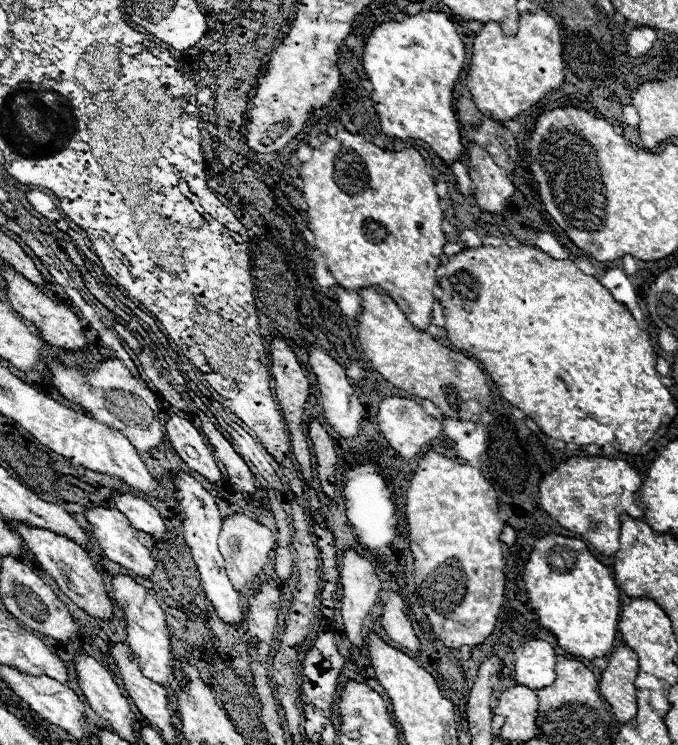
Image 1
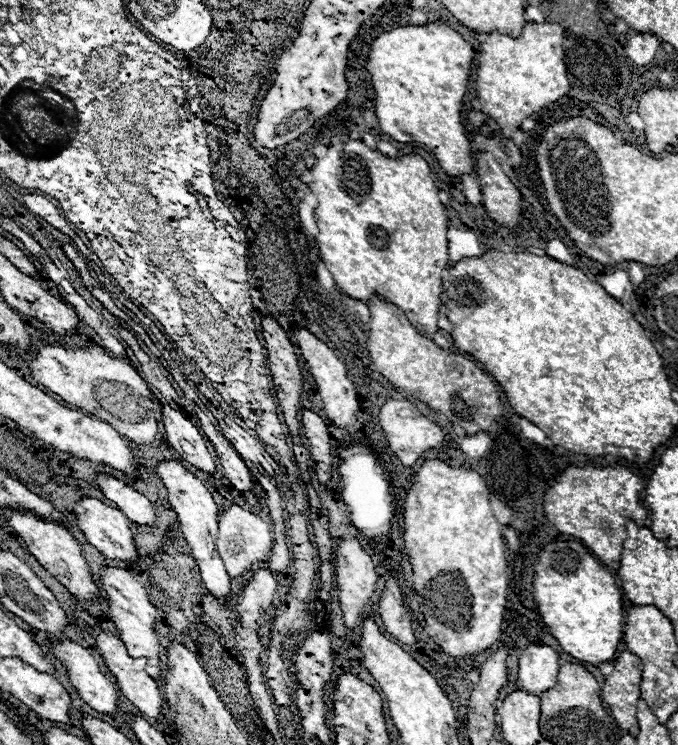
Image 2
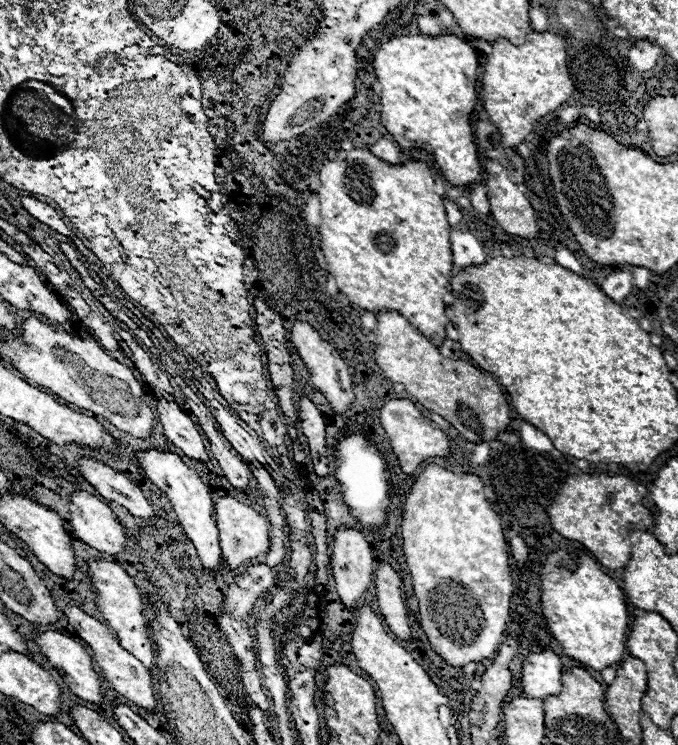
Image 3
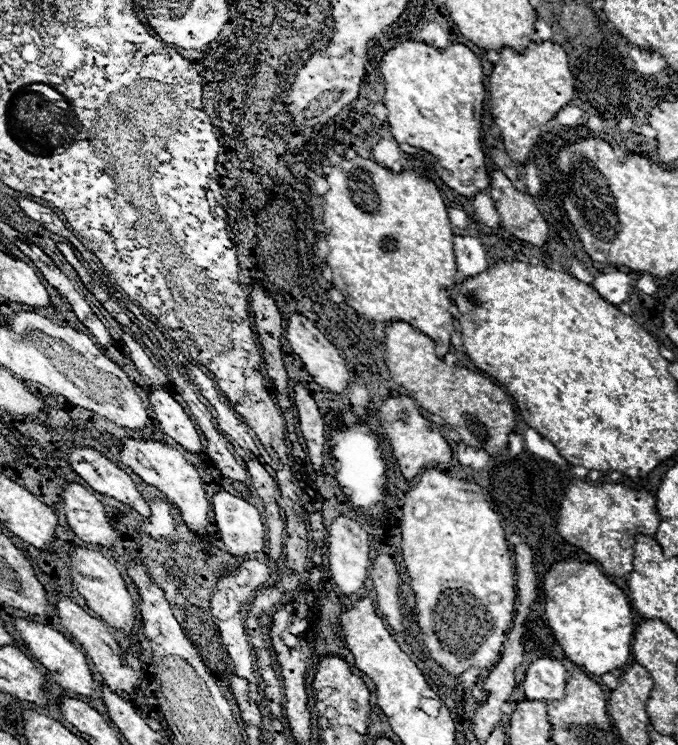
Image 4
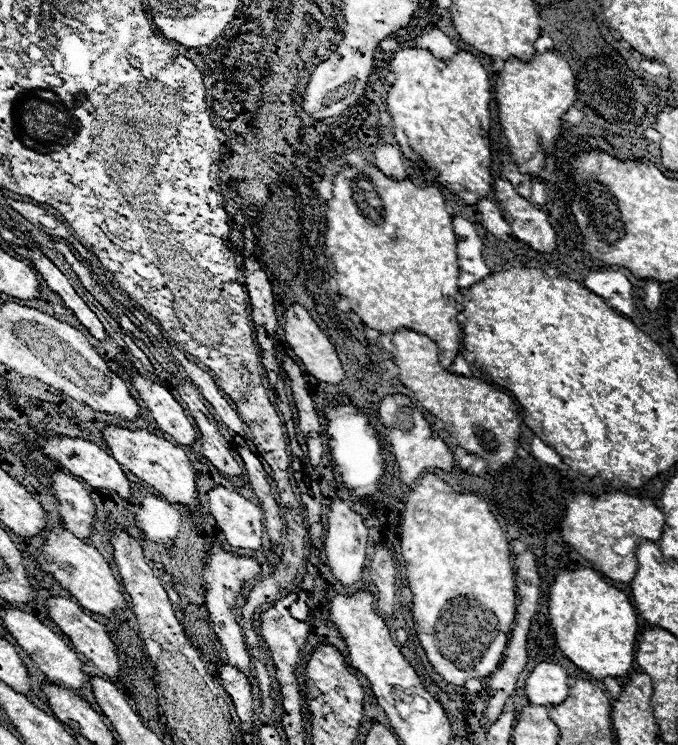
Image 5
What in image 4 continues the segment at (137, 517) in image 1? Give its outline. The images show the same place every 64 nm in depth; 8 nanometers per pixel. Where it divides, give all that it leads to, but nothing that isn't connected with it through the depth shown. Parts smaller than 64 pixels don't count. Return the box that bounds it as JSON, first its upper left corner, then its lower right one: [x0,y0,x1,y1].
[68,446,150,516]

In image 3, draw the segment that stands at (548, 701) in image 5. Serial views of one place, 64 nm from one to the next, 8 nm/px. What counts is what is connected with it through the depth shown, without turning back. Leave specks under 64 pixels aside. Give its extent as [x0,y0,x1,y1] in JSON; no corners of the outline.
[522,652,562,698]

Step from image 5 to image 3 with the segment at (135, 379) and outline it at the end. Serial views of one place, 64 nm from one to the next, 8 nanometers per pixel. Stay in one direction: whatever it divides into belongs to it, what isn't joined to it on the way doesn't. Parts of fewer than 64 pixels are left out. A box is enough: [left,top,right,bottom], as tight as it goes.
[156,396,210,462]

